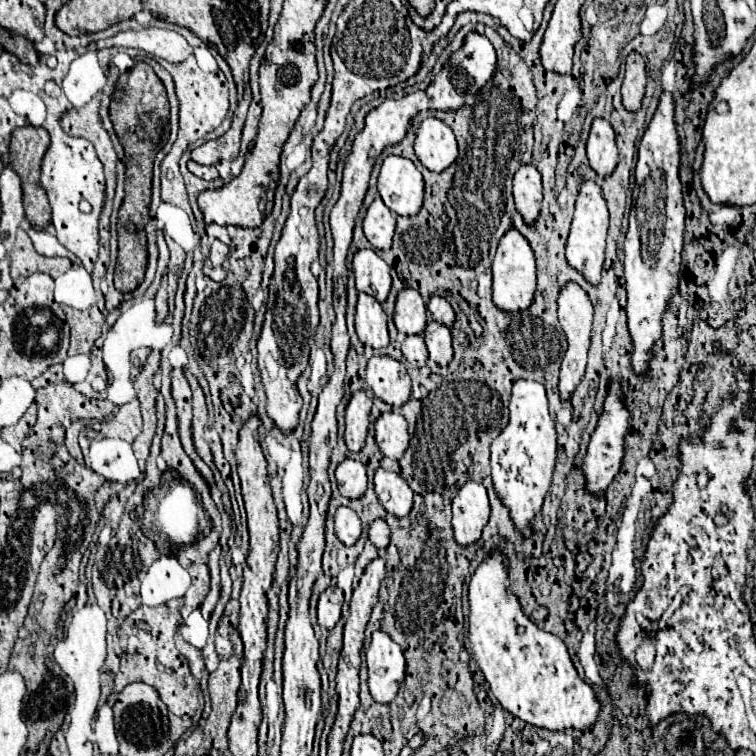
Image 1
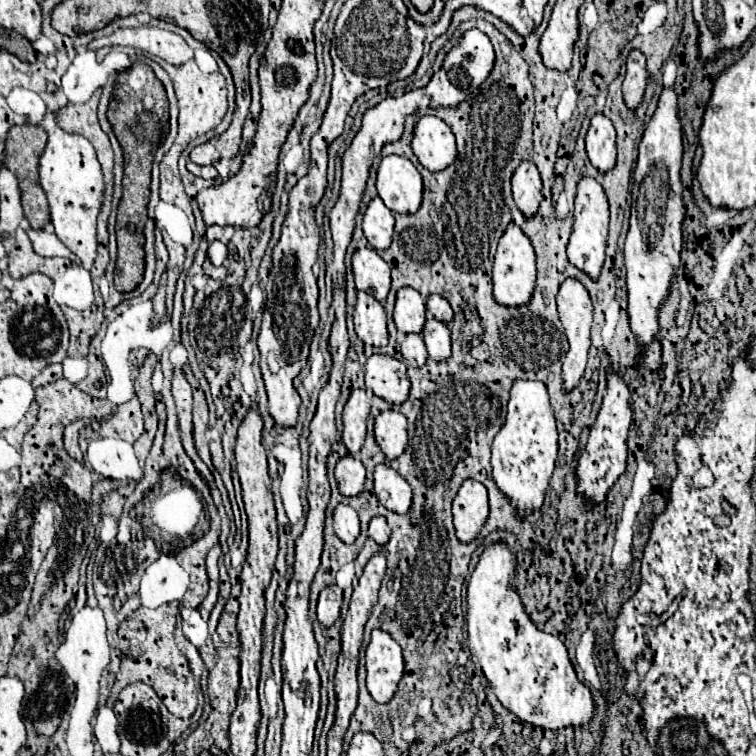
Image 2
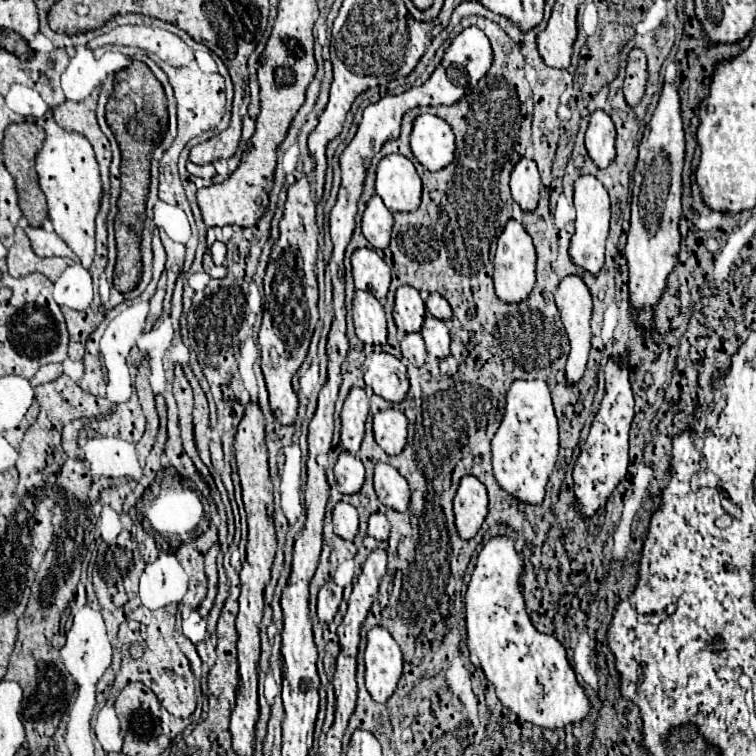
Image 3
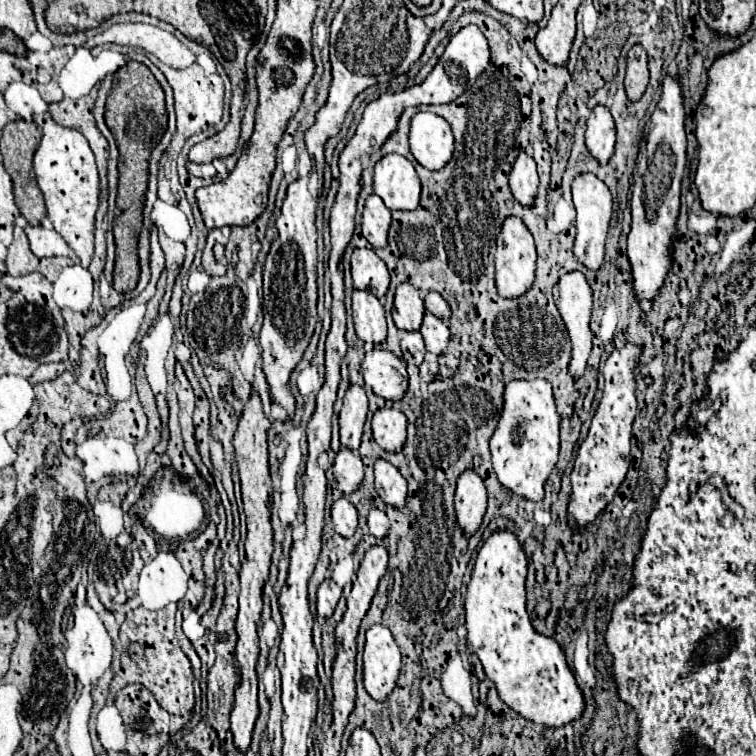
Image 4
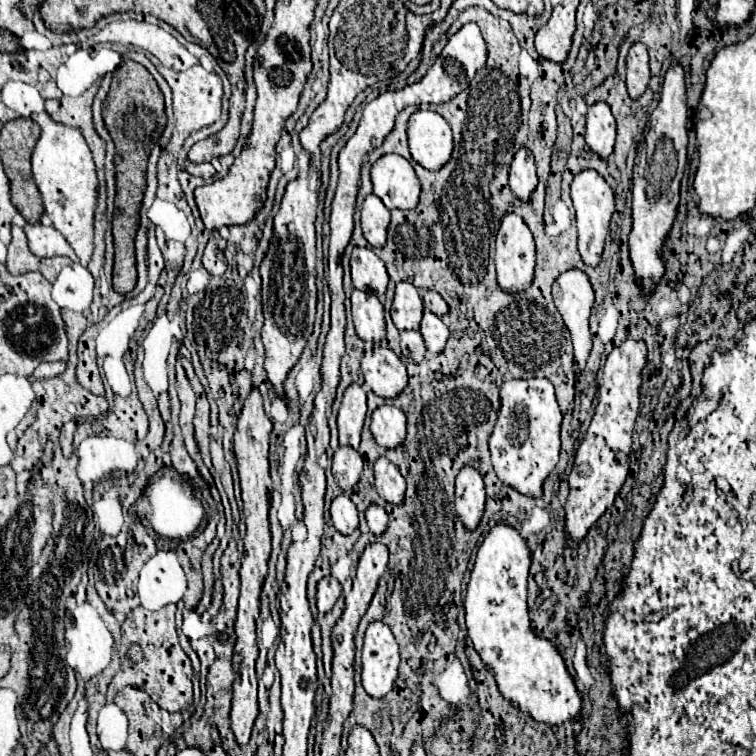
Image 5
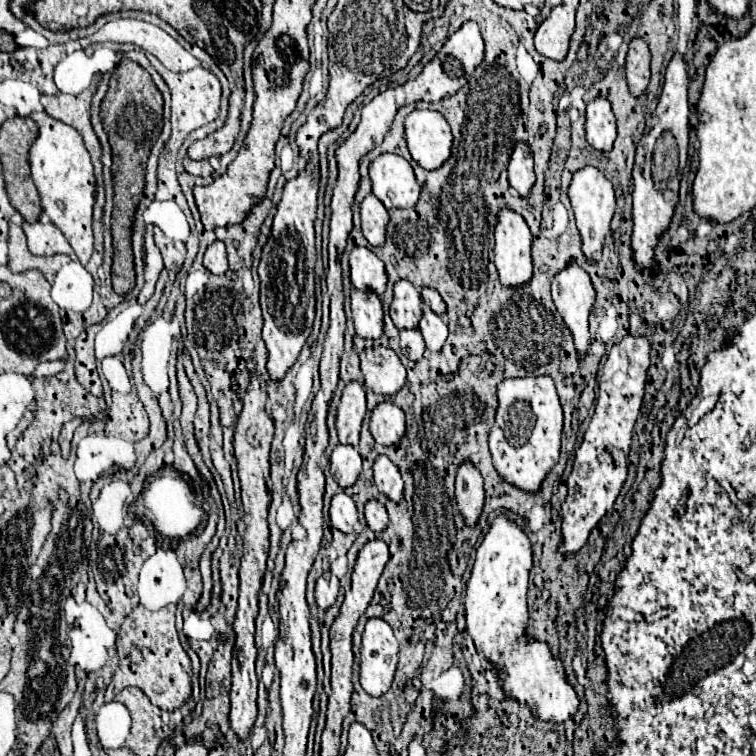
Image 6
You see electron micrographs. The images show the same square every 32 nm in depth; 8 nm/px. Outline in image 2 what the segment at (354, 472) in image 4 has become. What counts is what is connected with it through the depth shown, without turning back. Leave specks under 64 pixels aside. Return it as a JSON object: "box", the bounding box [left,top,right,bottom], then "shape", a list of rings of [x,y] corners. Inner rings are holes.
{"box":[336,456,366,496],"shape":[[[344,456],[336,464],[336,480],[338,490],[342,496],[358,496],[364,492],[366,482],[366,470],[364,464],[356,456]]]}

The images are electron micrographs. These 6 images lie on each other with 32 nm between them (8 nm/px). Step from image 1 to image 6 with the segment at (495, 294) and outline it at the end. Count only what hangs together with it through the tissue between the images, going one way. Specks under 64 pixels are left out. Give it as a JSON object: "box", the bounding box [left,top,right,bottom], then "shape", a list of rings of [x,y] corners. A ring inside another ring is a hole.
{"box":[494,210,532,288],"shape":[[[512,210],[498,214],[494,262],[500,282],[508,288],[524,286],[532,278],[532,234],[524,218]]]}

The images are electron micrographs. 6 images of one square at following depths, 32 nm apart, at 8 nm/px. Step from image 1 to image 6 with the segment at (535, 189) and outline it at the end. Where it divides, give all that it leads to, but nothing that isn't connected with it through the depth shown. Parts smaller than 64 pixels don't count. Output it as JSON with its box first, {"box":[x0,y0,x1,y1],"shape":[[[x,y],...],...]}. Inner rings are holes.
{"box":[508,142,536,196],"shape":[[[518,142],[512,152],[512,158],[508,164],[508,180],[510,180],[510,186],[520,196],[528,196],[528,192],[532,190],[532,184],[536,182],[532,152],[530,152],[528,144],[524,144],[524,142]]]}

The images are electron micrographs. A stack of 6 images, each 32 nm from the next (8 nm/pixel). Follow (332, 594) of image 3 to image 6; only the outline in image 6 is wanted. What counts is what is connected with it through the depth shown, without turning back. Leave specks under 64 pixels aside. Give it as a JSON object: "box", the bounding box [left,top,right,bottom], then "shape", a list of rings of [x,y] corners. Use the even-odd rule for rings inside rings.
{"box":[316,572,340,610],"shape":[[[332,572],[322,574],[318,578],[318,582],[316,582],[316,602],[318,602],[318,608],[320,610],[328,610],[336,602],[338,592],[340,592],[338,578]]]}

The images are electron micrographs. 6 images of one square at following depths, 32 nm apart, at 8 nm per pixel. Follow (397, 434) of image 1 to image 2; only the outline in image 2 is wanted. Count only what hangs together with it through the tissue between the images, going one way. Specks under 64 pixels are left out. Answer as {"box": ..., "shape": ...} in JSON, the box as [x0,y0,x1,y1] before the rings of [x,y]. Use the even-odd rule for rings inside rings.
{"box":[374,410,408,460],"shape":[[[388,410],[376,416],[374,420],[374,434],[376,442],[386,454],[388,460],[398,458],[404,448],[408,446],[408,434],[406,434],[406,416],[398,410]]]}

